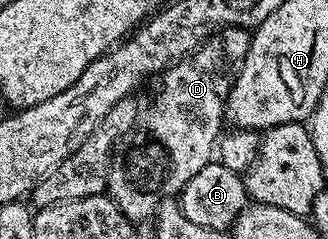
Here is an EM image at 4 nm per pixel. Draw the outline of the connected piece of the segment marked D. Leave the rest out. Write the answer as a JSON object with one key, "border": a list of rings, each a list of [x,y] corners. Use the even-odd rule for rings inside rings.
{"border":[[[221,28],[197,51],[175,61],[170,68],[163,69],[158,77],[159,93],[156,94],[151,109],[148,112],[146,109],[129,139],[112,155],[111,164],[107,168],[107,192],[111,201],[127,215],[128,220],[150,221],[162,200],[178,197],[185,182],[189,182],[189,178],[193,178],[193,174],[197,174],[201,166],[212,163],[217,141],[224,127],[222,124],[225,124],[225,101],[235,84],[237,74],[241,74],[245,54],[249,54],[251,37],[252,33],[245,28]]]}

